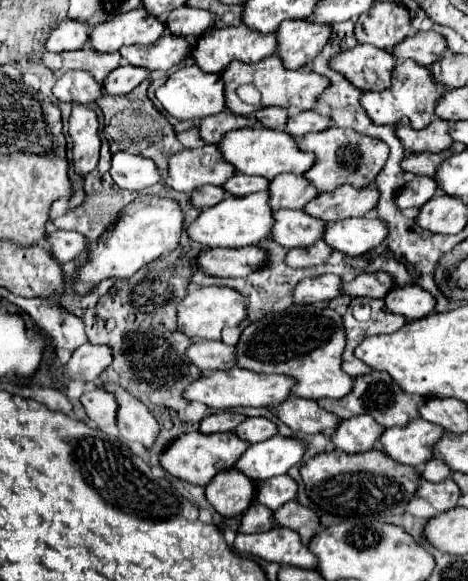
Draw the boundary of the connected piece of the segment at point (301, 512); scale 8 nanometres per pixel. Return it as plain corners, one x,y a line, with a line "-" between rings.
296,500
286,502
282,508
276,510
274,522
290,530
296,530
302,536
304,544
310,544
310,540
316,536
320,528
320,516
312,508
306,508

